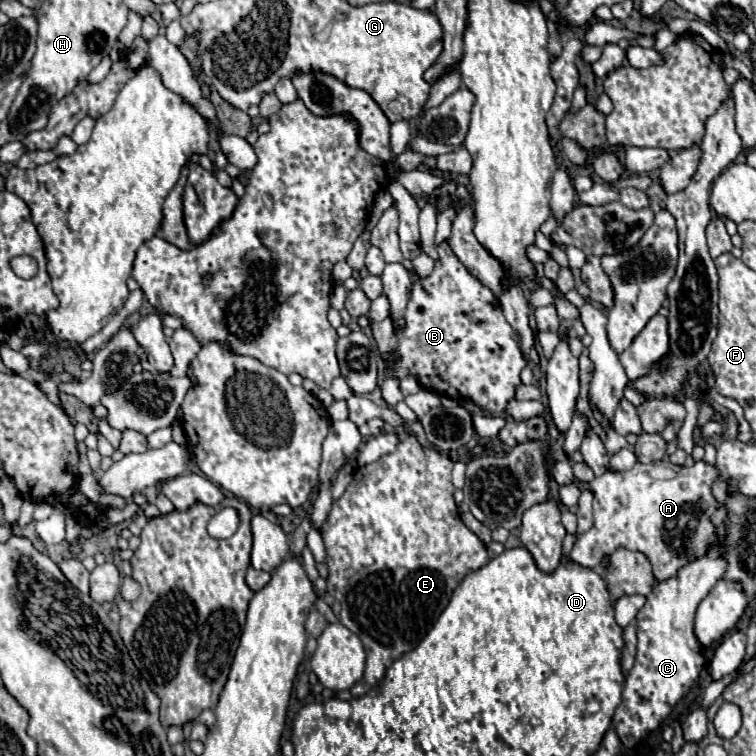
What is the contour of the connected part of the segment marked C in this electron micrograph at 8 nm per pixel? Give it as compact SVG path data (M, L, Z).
M714 545L708 555L682 567L676 577L660 581L636 615L636 661L626 677L622 705L618 705L614 713L614 729L624 747L634 747L648 733L658 729L658 725L670 715L672 707L692 689L702 671L704 655L694 635L694 615L698 603L724 575L726 561L720 557L720 553L720 547Z

